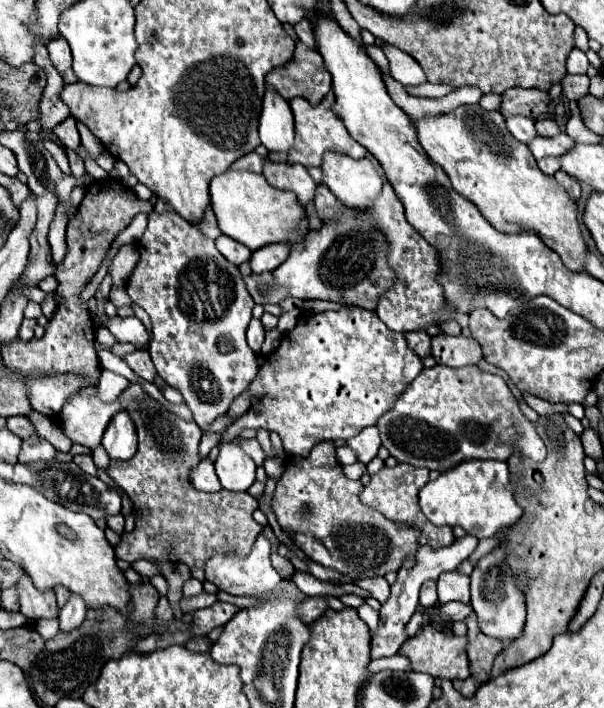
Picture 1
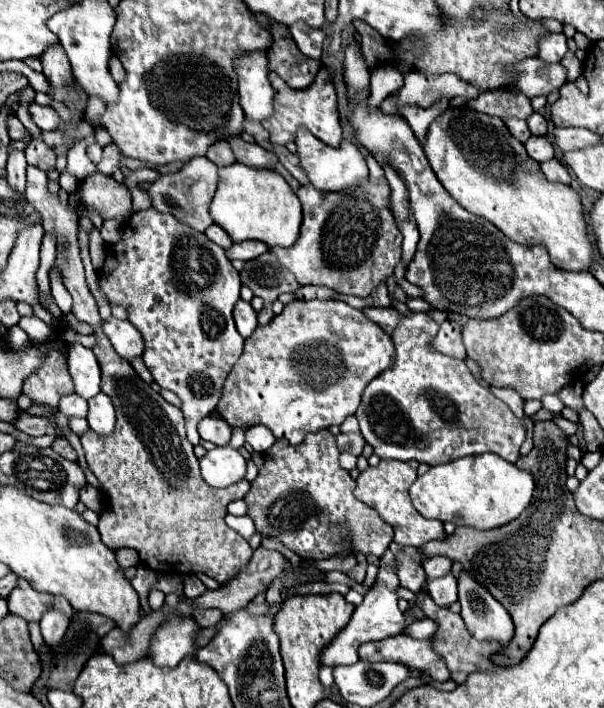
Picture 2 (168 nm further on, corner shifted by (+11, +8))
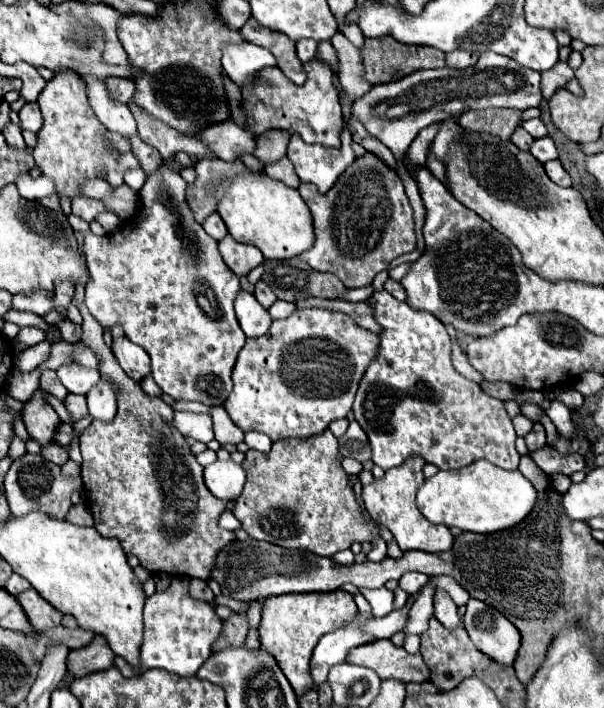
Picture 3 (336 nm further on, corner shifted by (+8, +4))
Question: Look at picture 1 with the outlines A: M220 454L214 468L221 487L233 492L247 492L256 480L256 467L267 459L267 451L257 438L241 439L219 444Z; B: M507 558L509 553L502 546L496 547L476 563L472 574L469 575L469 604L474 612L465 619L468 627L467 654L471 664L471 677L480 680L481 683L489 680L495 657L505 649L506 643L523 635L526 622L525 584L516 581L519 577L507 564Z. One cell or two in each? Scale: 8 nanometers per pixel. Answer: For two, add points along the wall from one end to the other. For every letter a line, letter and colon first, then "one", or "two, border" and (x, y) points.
A: two, border (233, 442), (246, 453), (257, 465)
B: two, border (474, 611), (477, 618), (477, 626), (489, 636), (499, 638), (505, 643)

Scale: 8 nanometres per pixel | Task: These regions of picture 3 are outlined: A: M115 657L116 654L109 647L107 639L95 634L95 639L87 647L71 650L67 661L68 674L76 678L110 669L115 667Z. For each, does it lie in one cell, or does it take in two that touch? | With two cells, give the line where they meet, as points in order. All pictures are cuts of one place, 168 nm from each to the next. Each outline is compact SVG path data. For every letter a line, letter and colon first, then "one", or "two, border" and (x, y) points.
A: one

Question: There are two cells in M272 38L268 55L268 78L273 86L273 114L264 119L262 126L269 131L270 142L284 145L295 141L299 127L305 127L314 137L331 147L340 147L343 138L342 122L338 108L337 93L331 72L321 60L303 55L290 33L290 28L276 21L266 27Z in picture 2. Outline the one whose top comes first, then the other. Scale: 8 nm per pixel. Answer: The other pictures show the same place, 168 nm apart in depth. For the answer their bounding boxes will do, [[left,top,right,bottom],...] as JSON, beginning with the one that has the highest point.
[[266,20,323,89],[262,65,343,147]]

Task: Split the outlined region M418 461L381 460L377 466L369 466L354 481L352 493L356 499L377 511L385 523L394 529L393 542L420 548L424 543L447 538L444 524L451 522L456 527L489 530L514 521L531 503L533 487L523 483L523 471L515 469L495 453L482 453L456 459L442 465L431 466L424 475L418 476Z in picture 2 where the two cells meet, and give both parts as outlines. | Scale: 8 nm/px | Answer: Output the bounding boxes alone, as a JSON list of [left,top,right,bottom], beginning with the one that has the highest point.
[[409,453,533,530],[352,459,448,548]]

